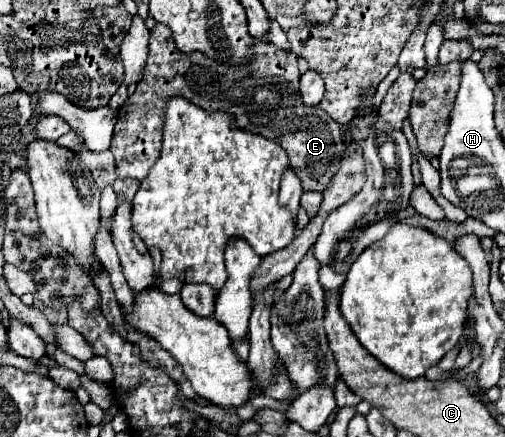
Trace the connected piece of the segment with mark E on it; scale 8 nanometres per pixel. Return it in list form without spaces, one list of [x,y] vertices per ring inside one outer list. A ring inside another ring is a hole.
[[[157,24],[151,32],[149,60],[143,80],[137,84],[135,94],[129,96],[117,112],[115,136],[111,142],[117,178],[135,178],[141,182],[147,176],[155,158],[159,158],[167,98],[183,96],[207,112],[227,112],[233,118],[235,128],[259,134],[283,146],[293,170],[303,182],[303,190],[323,192],[335,176],[335,170],[339,170],[339,158],[343,156],[343,126],[333,118],[327,118],[319,106],[303,106],[299,98],[299,70],[295,54],[259,40],[253,50],[255,58],[249,66],[221,66],[203,54],[179,52],[171,38],[171,30]],[[275,78],[279,78],[279,86],[275,86]]]

